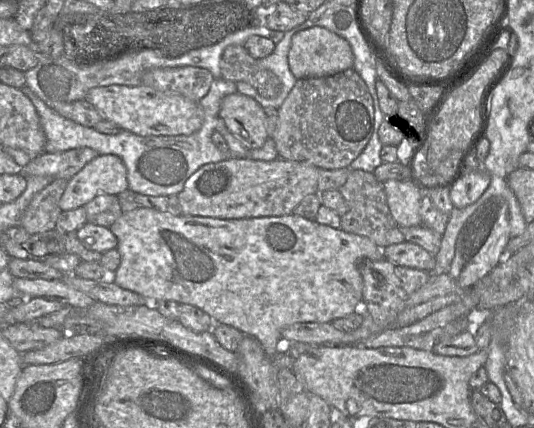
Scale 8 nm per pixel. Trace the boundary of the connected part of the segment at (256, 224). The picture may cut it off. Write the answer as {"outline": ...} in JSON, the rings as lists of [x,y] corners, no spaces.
{"outline":[[[136,208],[122,215],[109,227],[117,237],[117,249],[121,256],[120,265],[113,274],[113,282],[123,289],[128,289],[143,296],[150,302],[159,300],[173,300],[179,304],[191,304],[209,314],[214,323],[222,323],[232,326],[245,334],[256,338],[266,354],[271,357],[277,352],[289,352],[290,342],[283,339],[281,332],[284,328],[305,322],[331,323],[335,319],[344,318],[361,310],[363,307],[364,282],[358,270],[358,262],[363,259],[380,261],[385,259],[383,250],[369,238],[342,229],[334,229],[331,226],[320,224],[315,220],[309,220],[302,216],[289,214],[282,216],[219,219],[214,217],[179,215],[161,212],[153,208]]]}

